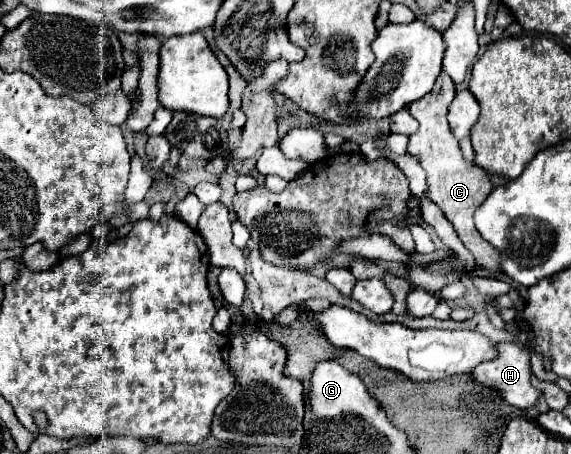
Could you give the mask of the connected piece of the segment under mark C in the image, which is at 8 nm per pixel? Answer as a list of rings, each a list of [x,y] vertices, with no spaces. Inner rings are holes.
[[[441,74],[435,82],[433,90],[427,96],[407,104],[407,110],[411,112],[411,116],[419,122],[419,130],[409,138],[409,152],[419,156],[419,162],[421,162],[423,170],[427,172],[429,198],[441,208],[445,218],[453,224],[453,228],[459,234],[465,248],[473,254],[475,264],[497,274],[497,272],[501,272],[499,270],[501,254],[499,254],[499,250],[495,250],[495,246],[491,246],[479,234],[479,230],[475,228],[475,222],[473,222],[475,210],[485,202],[487,194],[491,194],[493,184],[491,184],[491,176],[483,168],[479,168],[473,162],[467,162],[463,158],[463,154],[459,150],[459,142],[449,130],[447,108],[453,98],[455,98],[455,84],[447,74]]]

